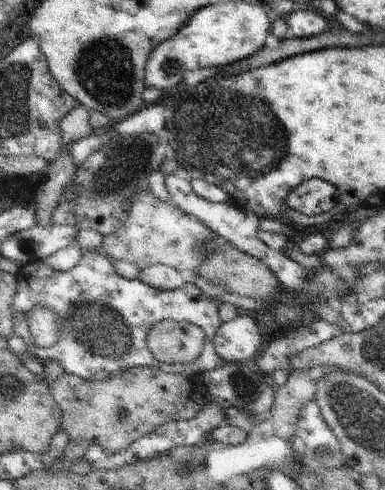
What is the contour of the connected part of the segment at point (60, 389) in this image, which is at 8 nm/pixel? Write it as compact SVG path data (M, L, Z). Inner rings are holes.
M148 366L128 368L101 380L85 380L74 374L63 373L50 381L49 386L63 415L61 429L69 435L64 458L48 467L52 472L70 469L91 445L102 446L109 454L117 454L140 437L154 432L159 425L172 420L190 419L204 407L204 395L202 399L192 397L196 389L187 377L167 374ZM122 411L126 416L119 421L118 415Z

